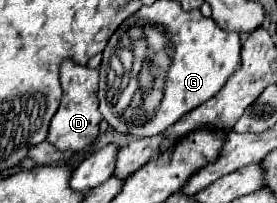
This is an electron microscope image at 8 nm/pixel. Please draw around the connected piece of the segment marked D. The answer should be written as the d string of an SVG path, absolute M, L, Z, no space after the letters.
M67 59L61 65L61 89L63 89L63 99L57 109L57 113L51 119L49 127L49 143L59 147L61 151L71 149L71 151L81 151L83 147L91 145L95 137L99 135L99 123L101 123L101 113L99 113L99 101L97 101L97 79L99 71L89 69L85 65L77 65L71 59Z

